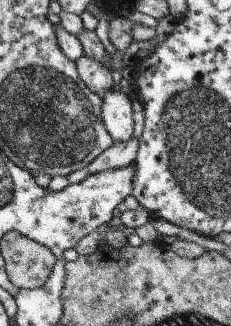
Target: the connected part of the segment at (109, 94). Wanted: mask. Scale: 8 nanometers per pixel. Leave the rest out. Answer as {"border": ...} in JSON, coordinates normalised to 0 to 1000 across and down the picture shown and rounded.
{"border":[[[463,276],[437,301],[437,368],[485,436],[550,436],[576,405],[567,316],[515,279]]]}

